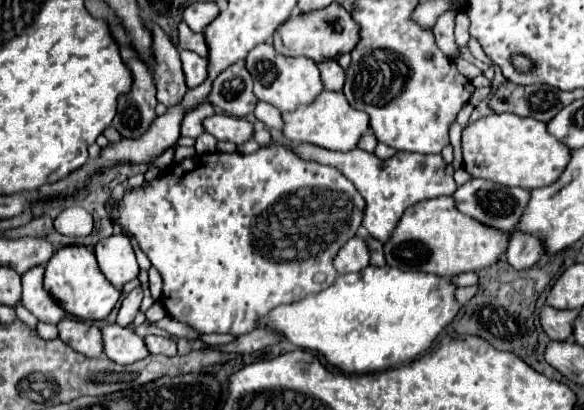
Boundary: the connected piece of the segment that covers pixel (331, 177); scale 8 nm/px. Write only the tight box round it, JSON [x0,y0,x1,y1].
[106,144,364,336]

